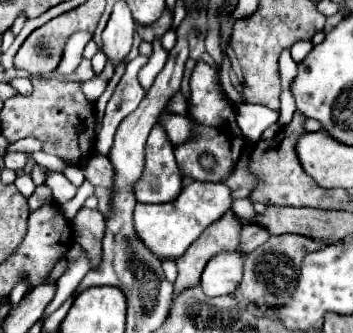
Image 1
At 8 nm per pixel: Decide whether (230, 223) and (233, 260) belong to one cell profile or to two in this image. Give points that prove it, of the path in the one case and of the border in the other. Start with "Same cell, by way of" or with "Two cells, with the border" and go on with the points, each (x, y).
Two cells, with the border (199, 284), (201, 274), (209, 258), (225, 250), (236, 250), (238, 248)

